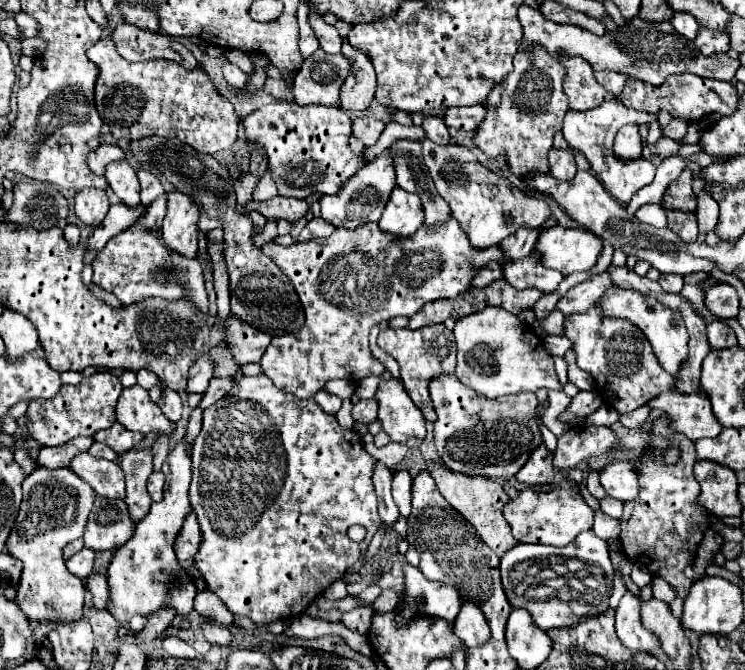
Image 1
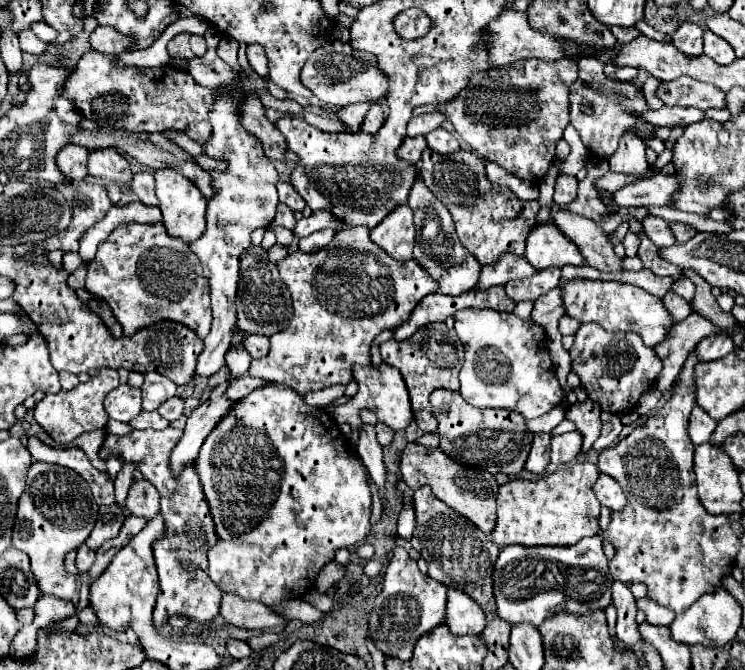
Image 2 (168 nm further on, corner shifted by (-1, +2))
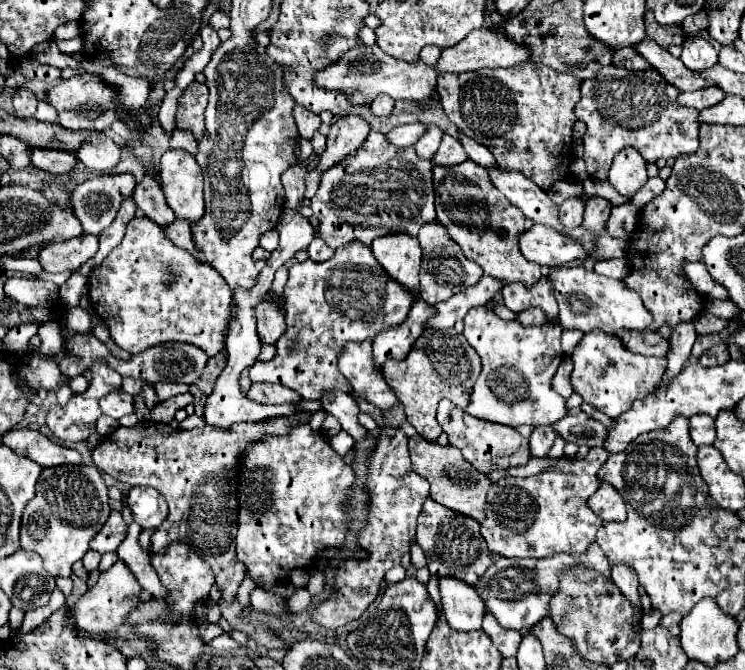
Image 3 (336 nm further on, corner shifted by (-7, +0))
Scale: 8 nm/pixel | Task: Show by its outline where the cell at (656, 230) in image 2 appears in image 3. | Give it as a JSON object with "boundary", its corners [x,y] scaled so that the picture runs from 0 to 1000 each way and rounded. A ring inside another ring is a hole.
{"boundary":[[[918,391],[918,406],[923,412],[923,418],[929,421],[929,427],[945,439],[945,442],[956,442],[956,445],[977,445],[977,436],[953,415],[950,403],[942,397],[942,391]]]}

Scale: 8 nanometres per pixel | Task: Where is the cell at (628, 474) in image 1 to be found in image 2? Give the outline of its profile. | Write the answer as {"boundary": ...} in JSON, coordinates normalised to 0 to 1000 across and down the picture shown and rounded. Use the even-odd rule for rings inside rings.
{"boundary":[[[813,707],[803,710],[803,716],[800,716],[800,722],[797,722],[795,731],[797,731],[803,749],[808,755],[819,758],[821,764],[832,764],[840,755],[840,740],[838,740],[832,722],[824,713],[813,710]]]}

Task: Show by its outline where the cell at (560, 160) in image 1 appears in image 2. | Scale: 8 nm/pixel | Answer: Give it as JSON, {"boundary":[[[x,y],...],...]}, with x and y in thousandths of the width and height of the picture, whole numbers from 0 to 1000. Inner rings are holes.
{"boundary":[[[749,263],[746,269],[746,287],[744,287],[744,301],[752,307],[762,307],[765,301],[773,299],[773,278],[776,269],[765,263]]]}

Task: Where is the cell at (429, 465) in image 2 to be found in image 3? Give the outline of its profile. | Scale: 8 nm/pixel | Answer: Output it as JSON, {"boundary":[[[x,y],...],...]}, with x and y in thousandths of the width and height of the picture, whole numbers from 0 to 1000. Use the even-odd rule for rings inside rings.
{"boundary":[[[553,651],[548,660],[550,669],[550,684],[553,684],[553,701],[558,701],[558,707],[564,707],[566,713],[572,713],[577,719],[577,743],[593,755],[601,755],[623,770],[636,773],[639,779],[650,779],[650,755],[652,755],[652,734],[660,725],[660,716],[636,701],[623,681],[617,678],[617,672],[612,672],[609,666],[591,666],[585,660],[574,660],[566,651]]]}

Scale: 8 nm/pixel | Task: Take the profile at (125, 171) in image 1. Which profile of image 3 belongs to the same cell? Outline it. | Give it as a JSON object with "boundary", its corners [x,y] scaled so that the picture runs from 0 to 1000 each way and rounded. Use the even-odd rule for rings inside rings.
{"boundary":[[[121,197],[102,233],[115,251],[140,260],[161,242],[161,218],[140,197]]]}

